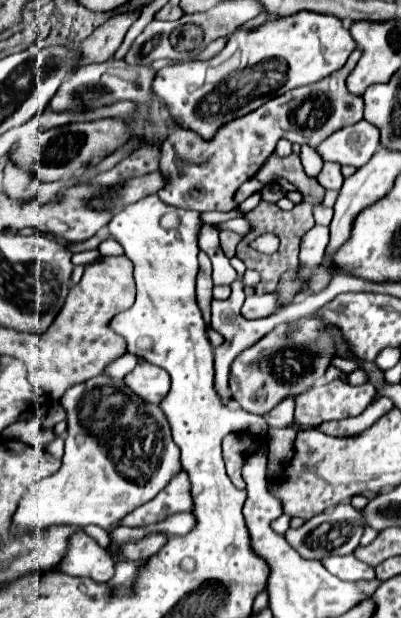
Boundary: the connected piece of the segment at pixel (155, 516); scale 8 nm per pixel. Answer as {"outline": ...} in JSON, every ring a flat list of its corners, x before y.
{"outline":[[180,470,156,498,152,498,144,506,132,510,130,514,126,514,116,526,138,528,138,526,162,522,168,516,174,516,180,512,190,512,194,508,190,488,192,488,192,484,188,482,186,470]]}

